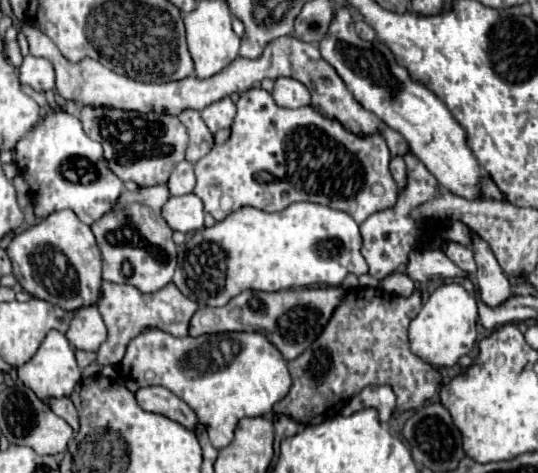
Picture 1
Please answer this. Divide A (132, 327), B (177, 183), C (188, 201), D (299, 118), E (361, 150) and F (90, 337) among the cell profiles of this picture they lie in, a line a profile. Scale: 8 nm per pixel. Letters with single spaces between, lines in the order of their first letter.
A
B
C
D E
F

